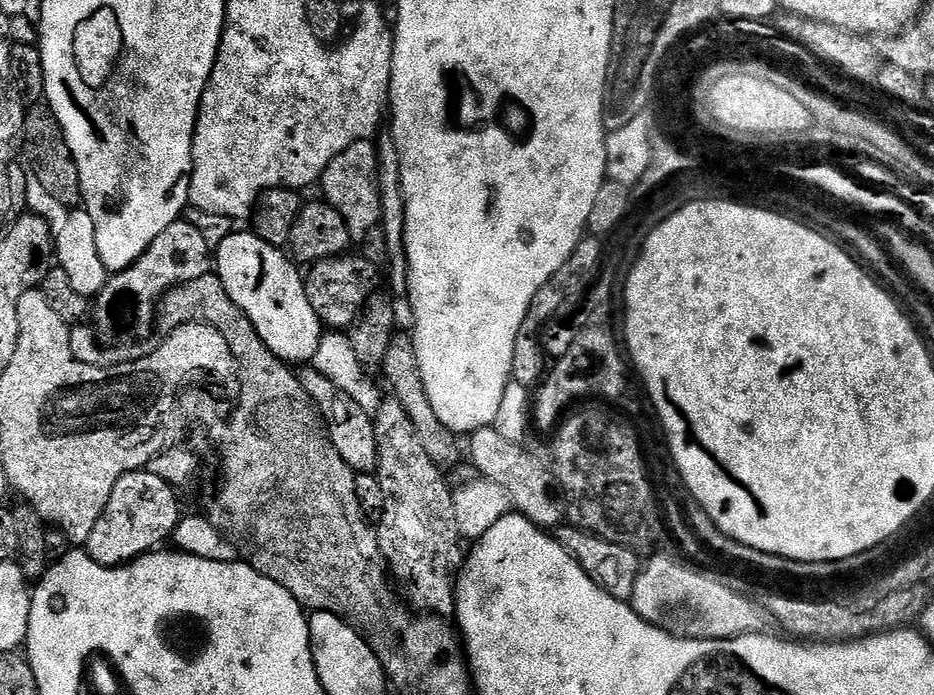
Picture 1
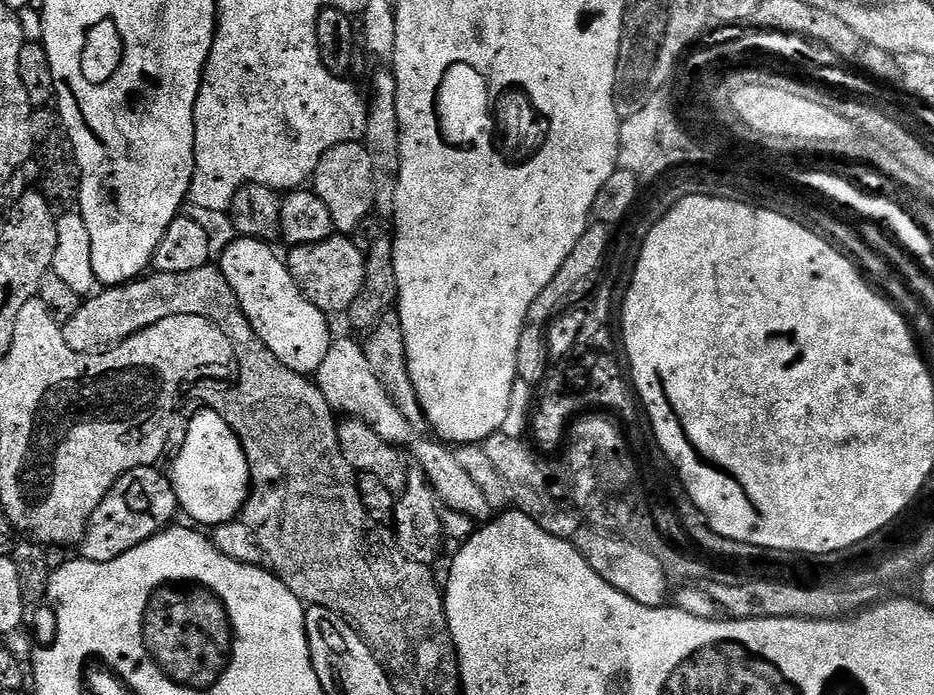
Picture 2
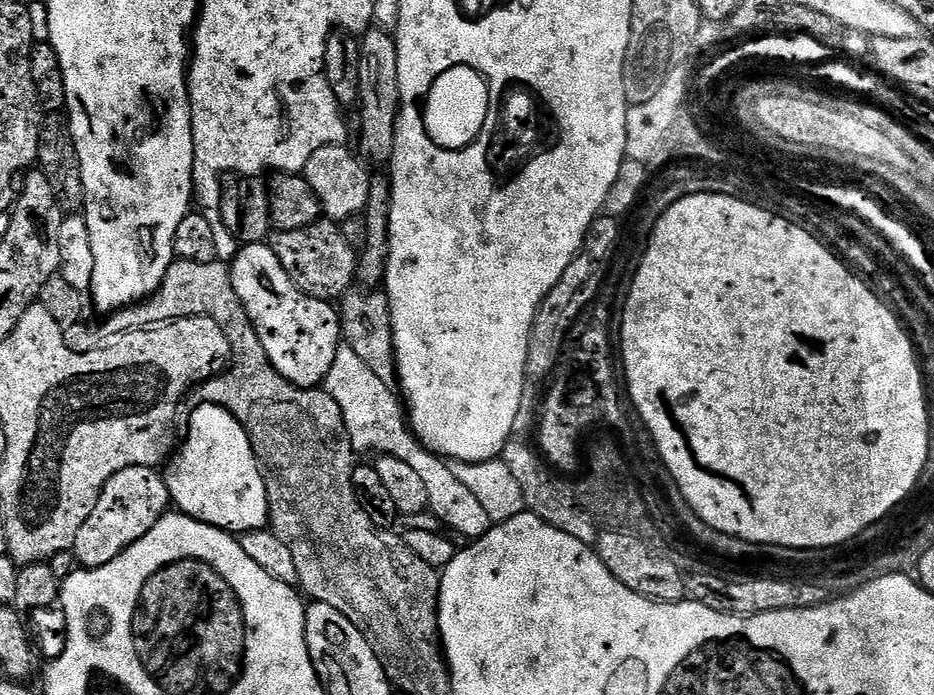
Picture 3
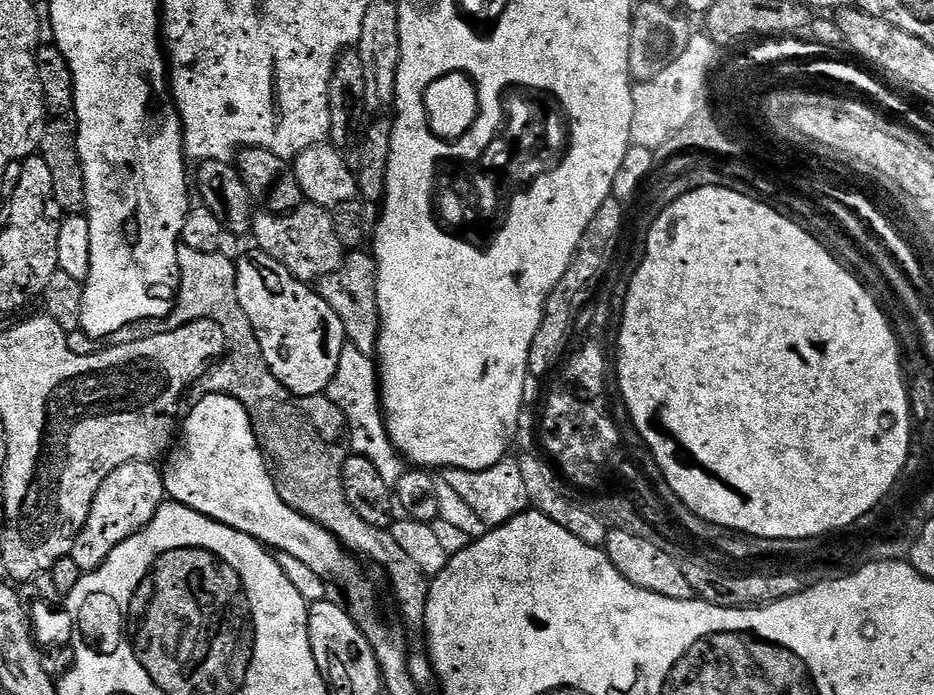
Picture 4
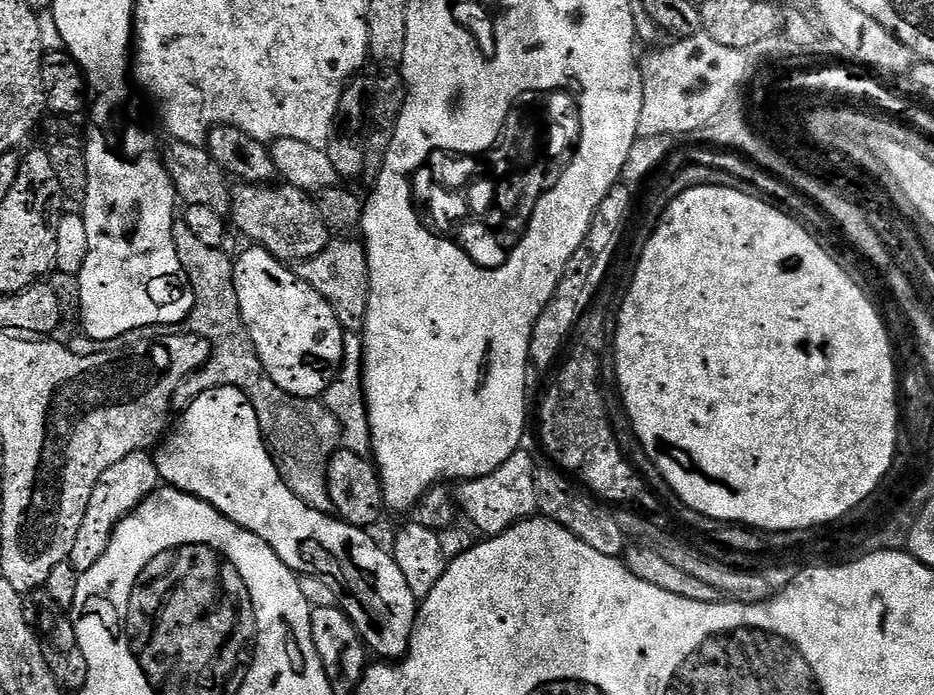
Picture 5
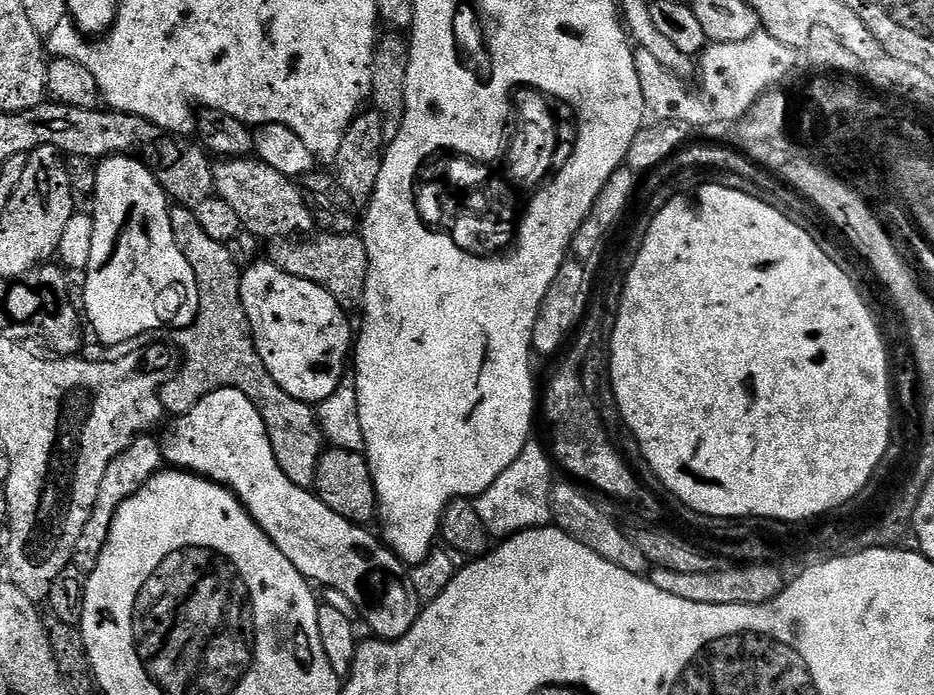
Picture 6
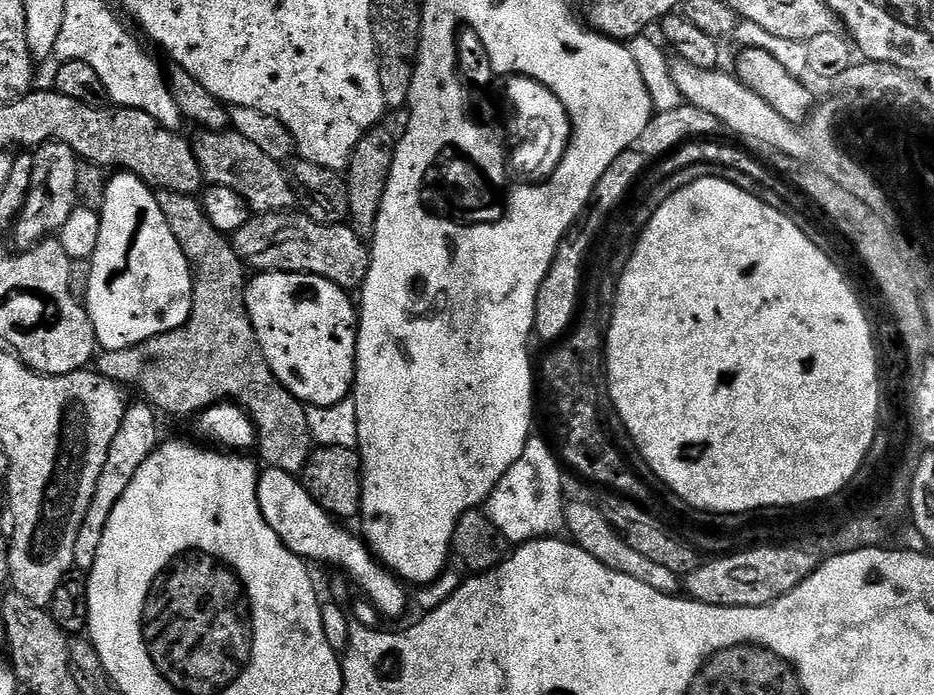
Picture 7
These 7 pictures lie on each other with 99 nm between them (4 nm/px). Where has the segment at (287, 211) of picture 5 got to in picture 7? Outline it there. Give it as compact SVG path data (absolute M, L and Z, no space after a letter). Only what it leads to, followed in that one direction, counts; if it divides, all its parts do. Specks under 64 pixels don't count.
M235 130L226 132L195 133L190 143L194 154L198 158L198 166L202 170L208 184L230 186L230 190L238 190L242 198L251 206L253 213L287 212L297 203L296 192L292 188L292 181L285 165L281 161L270 158L254 142L242 138Z

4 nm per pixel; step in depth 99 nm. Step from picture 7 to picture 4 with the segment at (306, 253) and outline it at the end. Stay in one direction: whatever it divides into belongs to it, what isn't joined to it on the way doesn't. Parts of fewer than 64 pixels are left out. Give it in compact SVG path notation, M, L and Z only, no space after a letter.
M352 250L334 274L326 274L318 282L318 291L330 310L338 314L347 343L358 346L362 354L375 357L380 347L380 307L378 306L378 270L375 255L364 250Z

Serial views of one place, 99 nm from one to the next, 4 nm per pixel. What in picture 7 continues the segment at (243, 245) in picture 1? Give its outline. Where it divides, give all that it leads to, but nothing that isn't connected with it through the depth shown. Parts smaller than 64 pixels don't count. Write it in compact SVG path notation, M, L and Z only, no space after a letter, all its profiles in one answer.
M256 272L253 277L253 280L251 277L247 281L244 289L246 310L250 314L254 334L262 346L262 354L266 358L270 370L274 370L278 382L282 382L282 386L286 386L286 390L290 390L290 394L294 394L305 406L334 406L338 402L349 399L353 395L356 383L356 329L358 327L358 308L354 300L348 297L351 295L334 282L321 276L311 276L305 272Z

